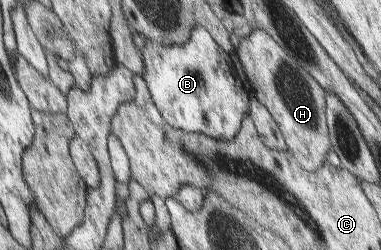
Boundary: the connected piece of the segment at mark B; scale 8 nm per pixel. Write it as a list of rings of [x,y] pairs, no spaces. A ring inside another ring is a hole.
[[[197,26],[191,39],[183,45],[163,46],[147,39],[143,49],[144,72],[141,74],[155,100],[161,118],[165,118],[176,130],[203,134],[216,140],[233,141],[241,131],[247,111],[250,111],[250,93],[243,87],[243,81],[235,73],[233,87],[233,57],[217,43],[215,36],[208,30]]]

